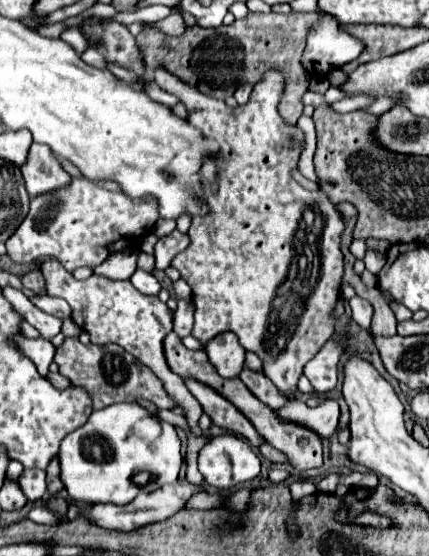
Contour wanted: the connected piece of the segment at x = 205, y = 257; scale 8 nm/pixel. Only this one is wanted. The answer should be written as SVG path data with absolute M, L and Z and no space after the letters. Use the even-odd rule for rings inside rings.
M156 70L154 78L158 86L176 94L182 104L186 104L188 122L202 130L206 138L216 140L222 148L222 154L226 156L218 164L218 194L212 196L208 192L210 214L204 218L194 218L188 230L190 246L172 260L172 266L176 266L180 276L192 288L192 302L196 306L192 336L202 346L206 346L214 336L222 332L234 332L244 350L254 352L264 362L264 374L274 382L274 386L278 386L282 396L296 400L298 378L302 376L304 364L314 358L314 354L334 334L336 320L332 312L340 298L338 294L344 274L344 254L340 250L340 242L346 224L342 222L342 214L338 214L336 204L332 204L322 190L310 192L292 178L292 170L298 168L298 160L304 148L304 132L298 130L298 126L284 122L276 110L284 90L282 74L276 70L264 74L262 82L254 86L248 104L236 106L234 110L226 104L220 104L216 98L192 90L192 86L186 86L166 70ZM306 208L318 210L318 214L324 216L324 226L316 236L316 248L312 252L308 250L306 254L298 254L294 250L292 238Z

